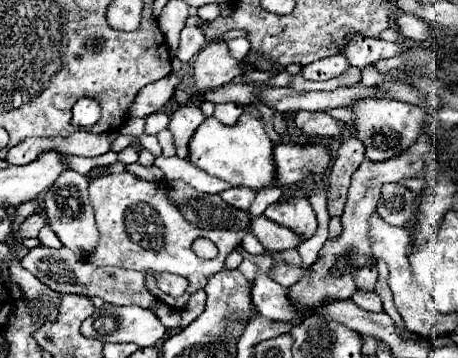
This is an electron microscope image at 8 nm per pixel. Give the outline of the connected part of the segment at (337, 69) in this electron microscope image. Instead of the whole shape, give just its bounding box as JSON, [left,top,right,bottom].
[302,55,348,81]

